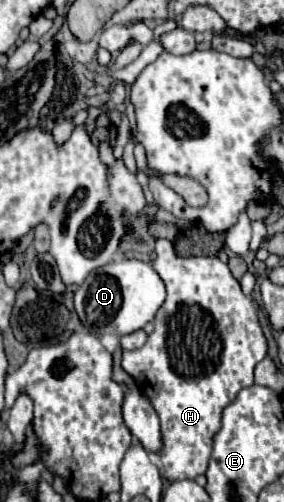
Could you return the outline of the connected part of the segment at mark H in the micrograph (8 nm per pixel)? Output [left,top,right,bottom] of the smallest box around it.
[122,238,268,480]

